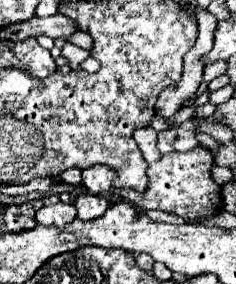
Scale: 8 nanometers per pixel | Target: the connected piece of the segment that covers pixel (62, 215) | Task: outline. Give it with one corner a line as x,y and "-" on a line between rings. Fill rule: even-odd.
55,203
49,207
41,207
35,213
35,221
39,225
53,225
53,227
65,227
77,217
73,203

